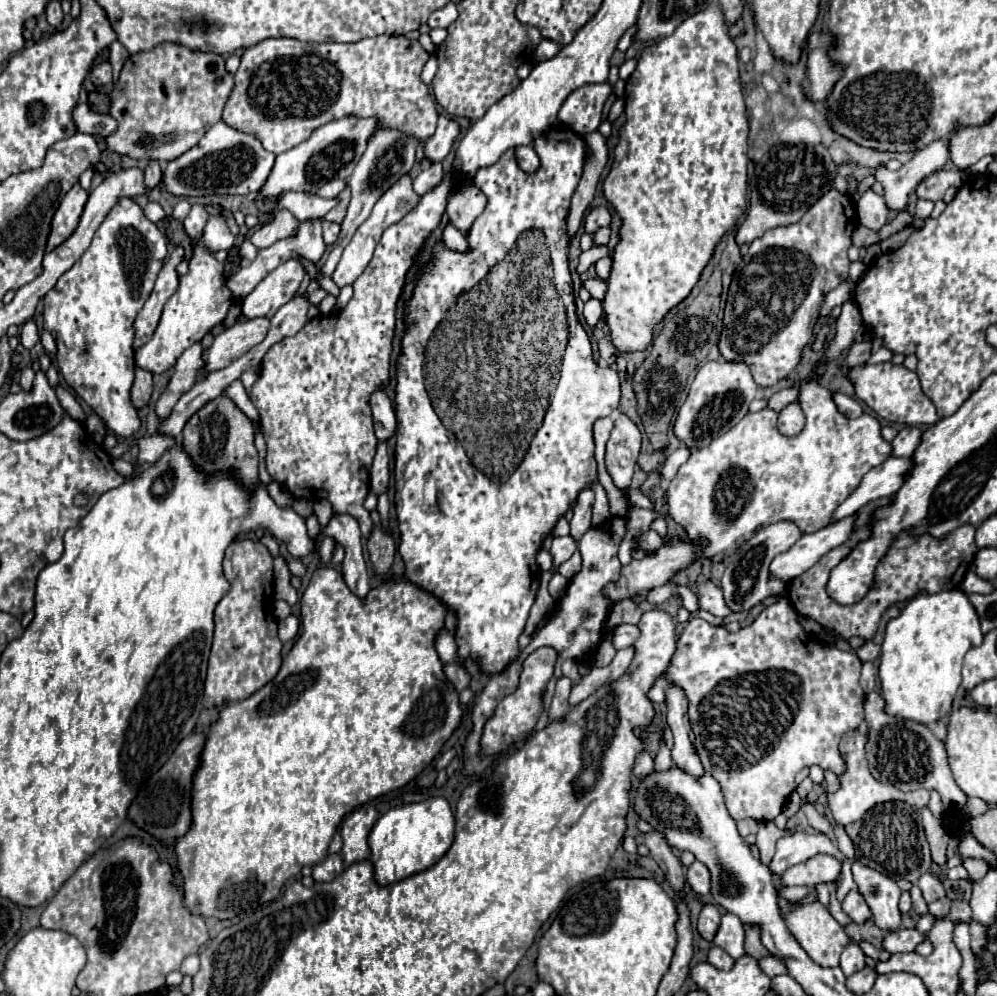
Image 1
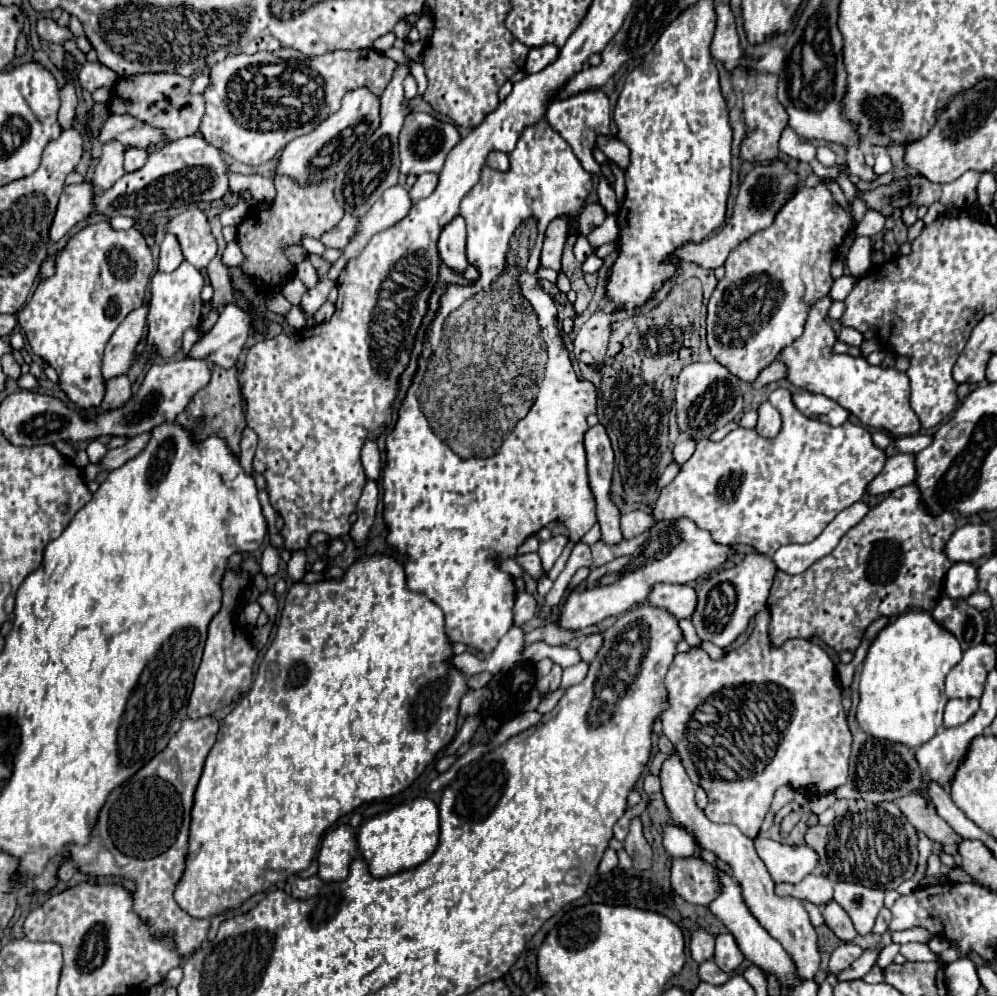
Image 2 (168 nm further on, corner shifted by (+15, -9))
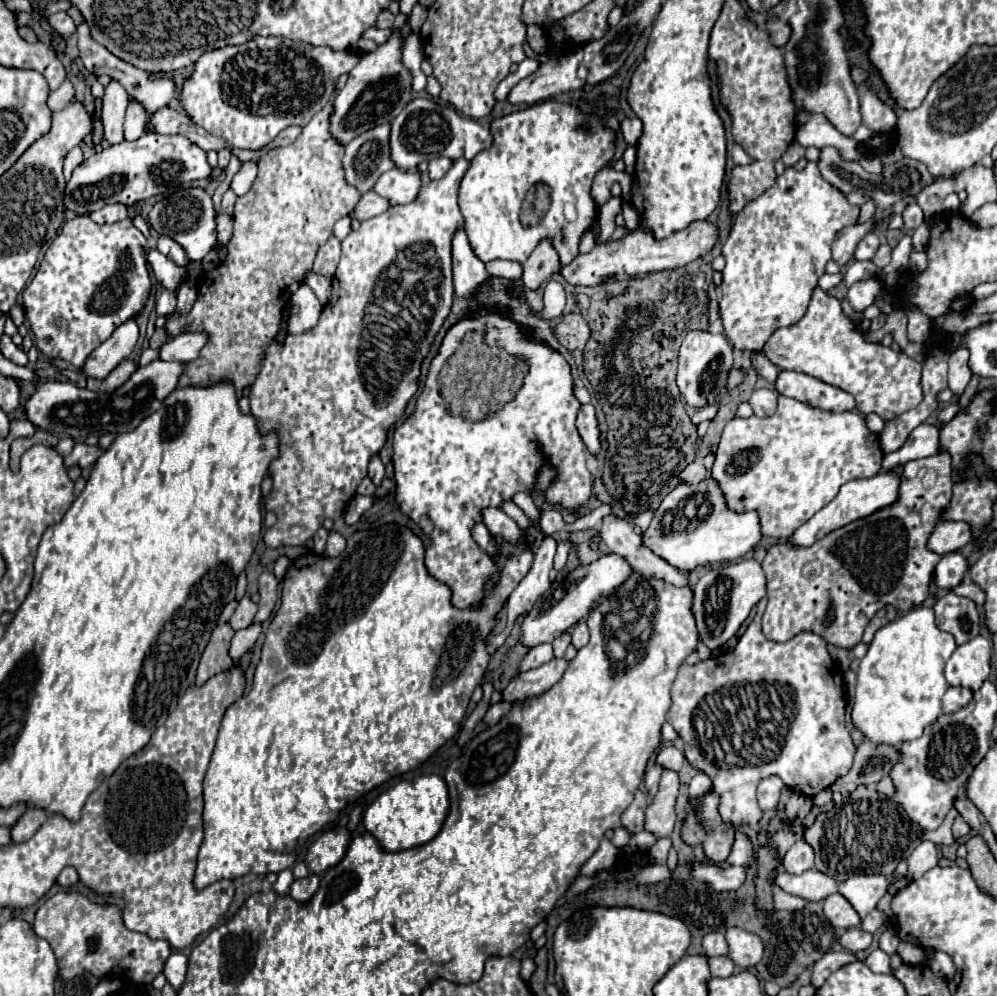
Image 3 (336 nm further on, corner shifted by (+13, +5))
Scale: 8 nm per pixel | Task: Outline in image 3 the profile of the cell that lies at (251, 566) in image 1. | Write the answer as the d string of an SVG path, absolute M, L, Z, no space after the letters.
M230 623L216 625L216 629L212 631L212 637L206 645L206 651L200 659L196 685L204 685L210 677L234 667L234 659L228 655L232 637L234 637L234 629L230 627Z

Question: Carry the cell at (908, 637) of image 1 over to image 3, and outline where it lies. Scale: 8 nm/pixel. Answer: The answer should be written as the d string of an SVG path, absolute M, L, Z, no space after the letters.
M914 607L906 615L894 619L892 623L878 629L874 635L866 657L860 661L856 697L852 707L852 723L876 743L900 745L904 741L916 739L922 735L924 727L936 721L942 713L942 695L950 687L944 679L944 665L956 649L956 641L952 633L940 631L934 623L934 611L930 607Z

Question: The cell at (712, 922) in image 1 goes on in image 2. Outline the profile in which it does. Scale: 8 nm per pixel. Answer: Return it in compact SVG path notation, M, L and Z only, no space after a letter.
M696 931L690 939L690 953L696 963L704 963L714 957L714 937L706 931Z

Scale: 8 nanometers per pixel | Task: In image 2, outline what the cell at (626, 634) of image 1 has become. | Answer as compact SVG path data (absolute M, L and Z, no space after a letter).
M588 635L580 645L578 645L578 653L582 653L582 661L590 663L596 657L596 651L602 647L602 635Z

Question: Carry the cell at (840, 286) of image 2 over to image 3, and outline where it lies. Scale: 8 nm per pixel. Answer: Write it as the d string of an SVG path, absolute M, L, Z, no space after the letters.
M824 273L824 275L820 277L820 281L818 281L818 287L820 287L820 289L824 289L824 291L830 291L830 289L834 289L842 279L844 279L844 275L842 275L842 273L834 273L834 275Z

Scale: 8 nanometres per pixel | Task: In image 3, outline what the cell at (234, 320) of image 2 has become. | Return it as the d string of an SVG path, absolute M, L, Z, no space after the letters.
M180 333L172 341L160 347L160 359L164 361L194 361L202 347L206 345L208 335L206 333Z

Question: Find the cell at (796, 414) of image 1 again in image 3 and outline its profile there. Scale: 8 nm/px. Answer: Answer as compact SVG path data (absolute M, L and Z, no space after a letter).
M756 389L750 397L750 405L754 409L754 415L756 417L770 417L776 413L776 389Z

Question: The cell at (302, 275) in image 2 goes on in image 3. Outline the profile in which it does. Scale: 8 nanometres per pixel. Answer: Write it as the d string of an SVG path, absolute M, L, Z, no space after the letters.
M308 271L304 281L314 289L316 297L322 301L322 305L328 303L328 299L330 299L330 289L332 289L332 281L330 281L328 277L322 277L322 275L314 273L314 271Z

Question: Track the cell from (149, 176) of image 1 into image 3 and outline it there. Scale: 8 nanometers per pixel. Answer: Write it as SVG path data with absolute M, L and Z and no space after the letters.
M130 101L124 121L124 137L126 141L136 141L146 133L146 111L138 101Z

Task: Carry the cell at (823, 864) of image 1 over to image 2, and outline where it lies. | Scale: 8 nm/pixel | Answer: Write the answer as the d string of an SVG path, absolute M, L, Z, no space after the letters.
M814 873L804 877L798 885L790 885L790 883L776 885L776 895L780 897L792 895L796 899L806 899L814 905L824 905L832 901L832 891L834 891L832 881L824 875L814 875Z

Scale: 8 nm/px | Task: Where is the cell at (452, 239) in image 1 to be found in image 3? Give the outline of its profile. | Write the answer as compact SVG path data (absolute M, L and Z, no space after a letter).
M494 259L494 261L486 263L486 271L490 275L498 275L498 277L506 277L506 279L518 279L522 275L522 263Z

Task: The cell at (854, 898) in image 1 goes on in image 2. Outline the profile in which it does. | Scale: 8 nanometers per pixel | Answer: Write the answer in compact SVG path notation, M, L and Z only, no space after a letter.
M830 901L824 909L822 909L822 917L824 917L824 923L830 927L830 931L840 939L840 941L854 941L854 937L858 935L848 913L836 903L836 901Z

